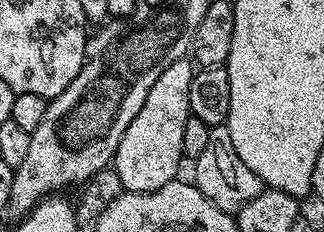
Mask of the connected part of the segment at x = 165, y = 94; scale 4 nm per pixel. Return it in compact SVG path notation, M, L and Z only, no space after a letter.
M189 57L168 64L168 68L160 72L156 84L152 84L152 92L148 92L144 108L140 108L140 112L136 112L136 120L128 124L128 132L124 132L124 140L120 140L120 148L115 152L112 163L113 173L121 180L123 191L151 194L156 188L164 188L164 184L179 177L178 165L184 162L184 124L188 124L192 117L188 88L192 88L195 69L195 63Z

